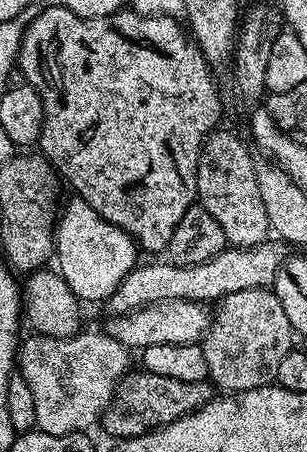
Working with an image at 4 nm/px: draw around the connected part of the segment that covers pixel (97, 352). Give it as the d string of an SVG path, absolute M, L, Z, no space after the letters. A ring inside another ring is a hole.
M83 330L72 338L48 338L37 334L30 334L27 340L25 337L16 353L16 368L24 382L28 382L32 398L36 401L37 431L48 434L72 434L86 432L93 424L95 427L109 406L116 386L122 377L131 371L130 356L131 349L116 342L116 338L112 338L105 330Z

